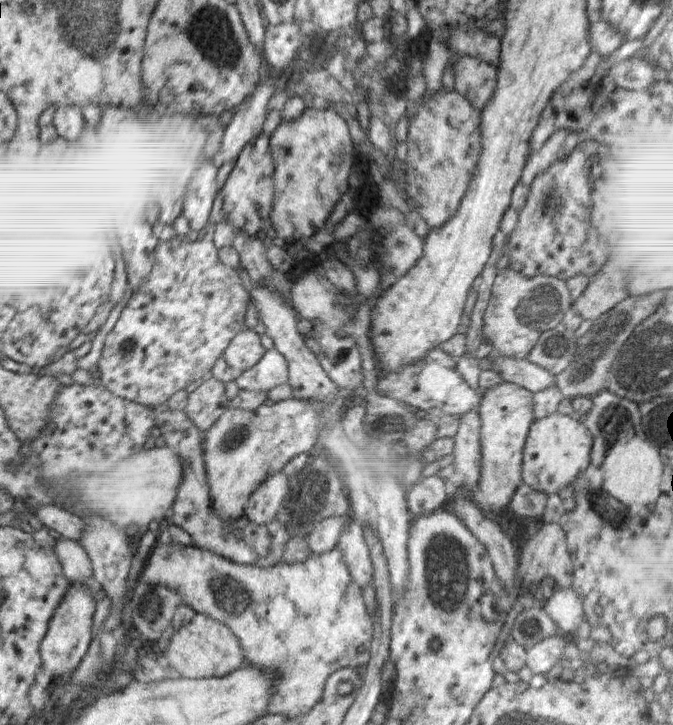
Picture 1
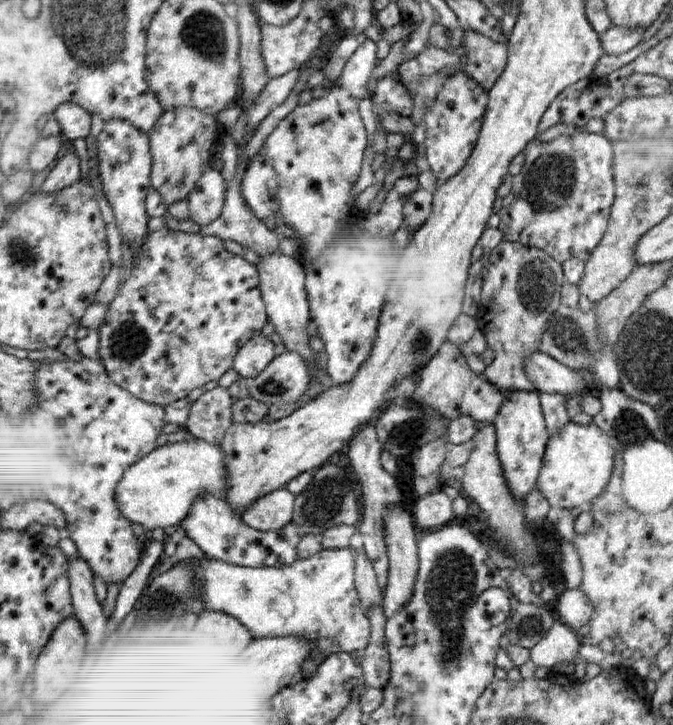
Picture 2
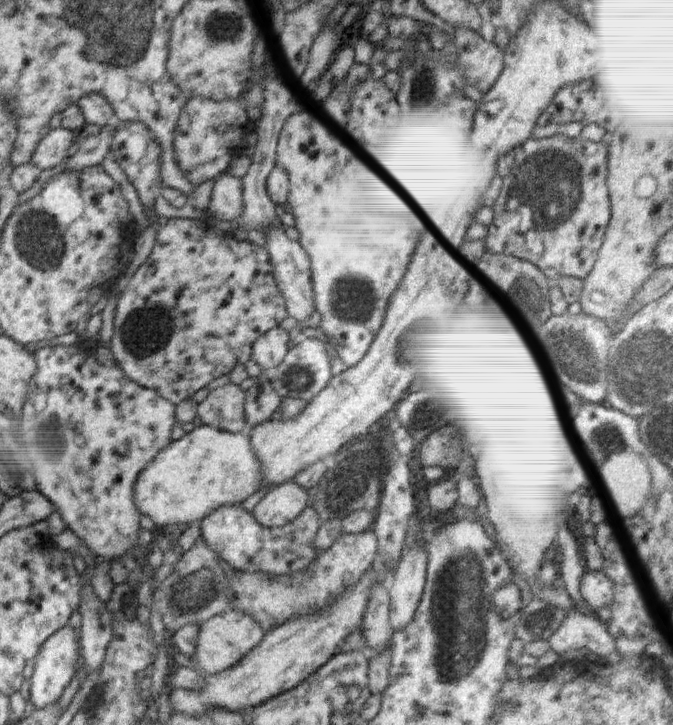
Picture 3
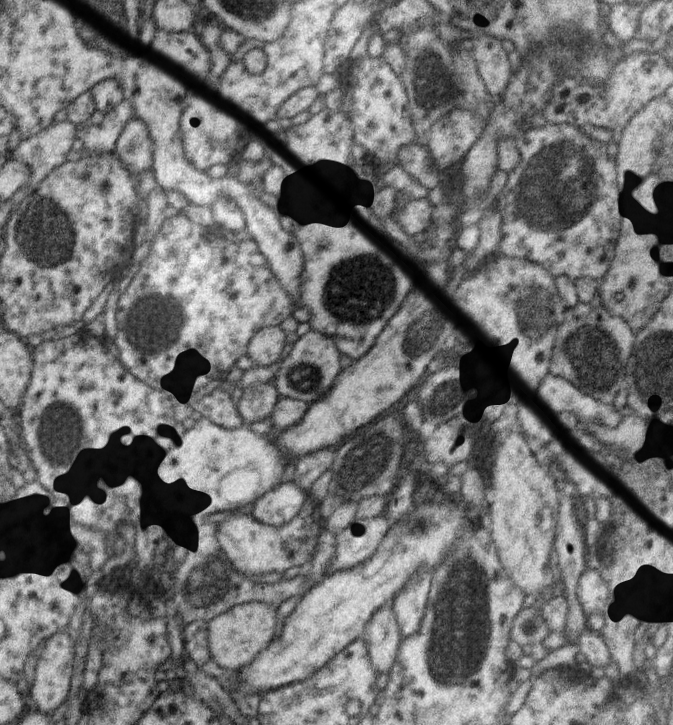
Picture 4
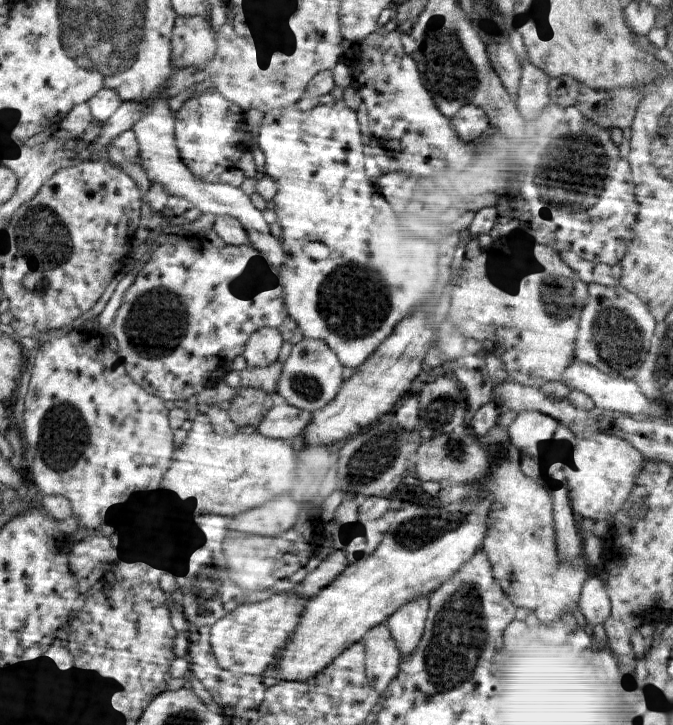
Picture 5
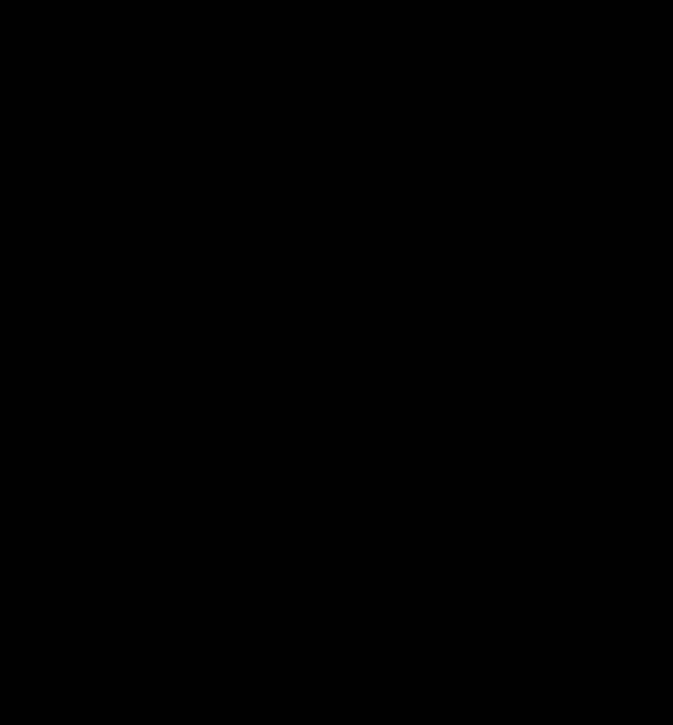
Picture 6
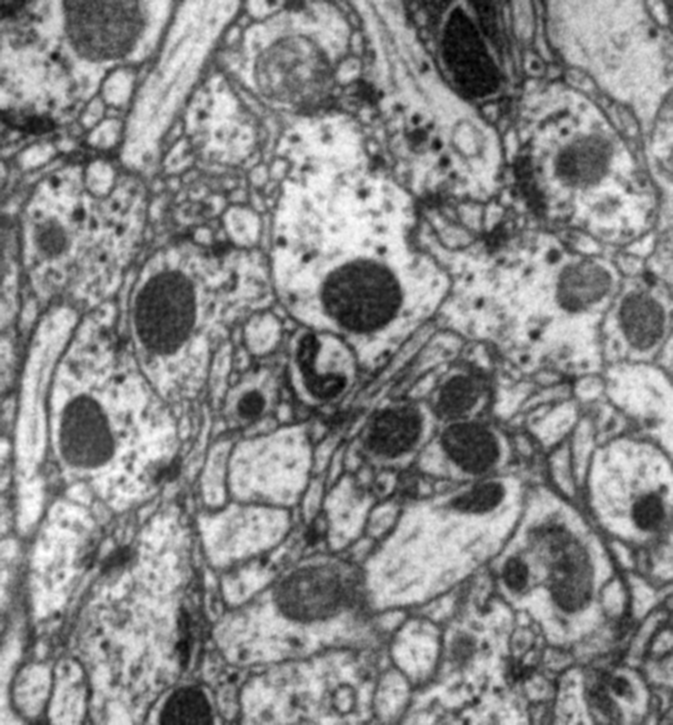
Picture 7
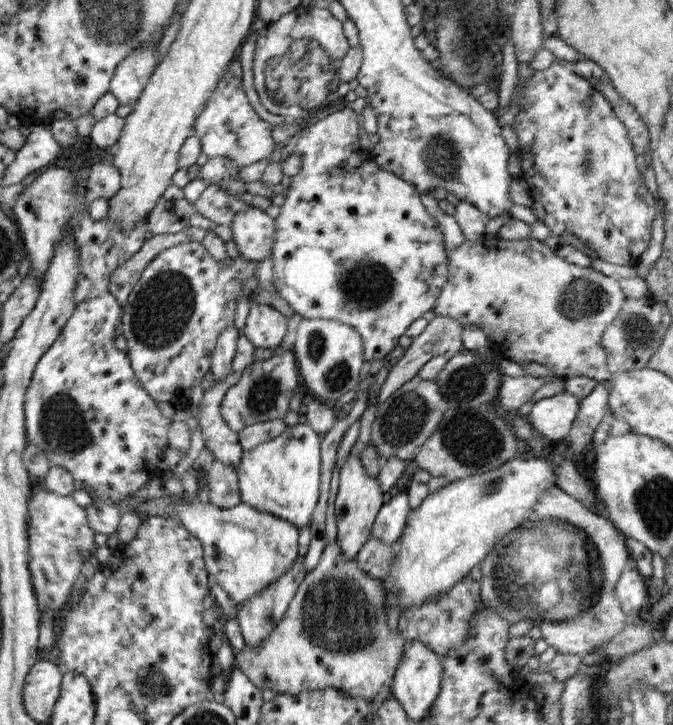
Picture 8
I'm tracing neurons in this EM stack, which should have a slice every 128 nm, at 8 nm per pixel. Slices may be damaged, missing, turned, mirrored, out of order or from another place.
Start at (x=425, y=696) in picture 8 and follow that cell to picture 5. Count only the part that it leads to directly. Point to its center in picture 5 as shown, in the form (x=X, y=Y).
(x=407, y=625)

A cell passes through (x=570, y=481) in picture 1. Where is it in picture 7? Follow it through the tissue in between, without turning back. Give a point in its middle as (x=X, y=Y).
(x=632, y=488)

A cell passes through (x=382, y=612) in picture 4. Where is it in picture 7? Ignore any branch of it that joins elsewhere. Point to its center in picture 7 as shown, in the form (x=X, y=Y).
(x=394, y=690)

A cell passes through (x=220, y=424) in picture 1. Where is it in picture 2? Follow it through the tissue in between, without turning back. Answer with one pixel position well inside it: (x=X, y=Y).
(x=553, y=45)

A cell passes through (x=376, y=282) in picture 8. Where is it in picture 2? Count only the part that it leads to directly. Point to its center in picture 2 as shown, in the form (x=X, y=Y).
(x=318, y=152)

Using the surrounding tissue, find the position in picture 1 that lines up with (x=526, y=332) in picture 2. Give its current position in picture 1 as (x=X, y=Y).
(x=527, y=346)

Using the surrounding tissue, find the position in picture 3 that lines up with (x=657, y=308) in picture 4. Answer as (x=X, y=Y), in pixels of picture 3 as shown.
(x=648, y=309)

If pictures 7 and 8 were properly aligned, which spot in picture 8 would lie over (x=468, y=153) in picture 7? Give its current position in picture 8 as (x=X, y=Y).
(x=459, y=148)

